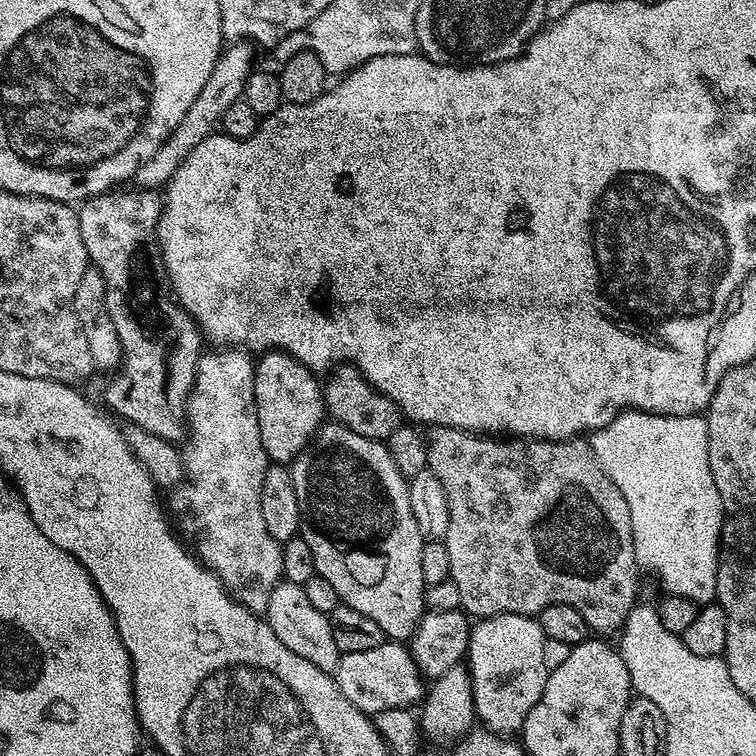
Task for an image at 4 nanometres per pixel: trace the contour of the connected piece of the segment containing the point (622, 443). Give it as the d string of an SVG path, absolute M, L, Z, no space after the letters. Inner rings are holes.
M629 410L620 412L609 424L591 433L590 443L602 470L610 474L614 486L622 490L626 506L630 506L630 526L634 538L636 563L653 572L669 596L690 598L697 606L713 603L718 586L718 554L720 528L724 511L710 474L708 457L708 422L703 415L659 416L653 412Z

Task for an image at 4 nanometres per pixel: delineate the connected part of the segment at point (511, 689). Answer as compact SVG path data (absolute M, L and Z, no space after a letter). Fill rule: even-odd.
M498 614L472 624L466 667L472 675L476 719L483 727L501 734L516 734L523 729L526 714L542 698L550 671L542 659L545 639L539 619L530 616Z

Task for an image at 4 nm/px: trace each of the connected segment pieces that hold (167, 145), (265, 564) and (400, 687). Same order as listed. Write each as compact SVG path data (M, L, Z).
M232 42L221 51L210 78L206 78L206 83L198 93L198 98L194 98L194 103L190 105L190 110L186 110L182 122L178 122L178 126L174 126L174 130L168 135L166 142L162 142L162 146L158 146L158 150L154 154L150 154L150 158L146 158L146 162L142 162L142 166L136 171L134 184L137 189L163 189L167 185L168 179L174 174L174 170L178 170L178 166L182 166L186 154L190 154L190 150L194 150L194 146L198 146L198 142L202 142L220 128L222 114L226 114L226 109L243 97L248 76L254 71L252 51L254 51L253 45L248 42Z
M239 346L229 347L227 350L204 350L200 353L200 361L196 367L196 385L188 395L188 407L186 409L186 445L182 455L184 458L184 474L186 479L171 489L169 498L166 500L166 508L174 517L174 528L186 541L187 547L191 549L197 560L205 568L216 575L225 588L228 589L234 599L242 606L257 614L267 613L270 594L274 586L279 584L284 571L282 570L282 544L281 541L270 538L270 530L266 530L266 521L262 519L262 478L266 478L266 470L269 466L269 458L262 446L262 434L258 430L258 406L254 398L254 378L256 377L256 366L253 357L245 349Z
M386 642L374 650L354 650L341 655L335 673L336 685L358 710L375 714L382 710L412 708L424 699L425 677L421 676L411 651L403 643Z

